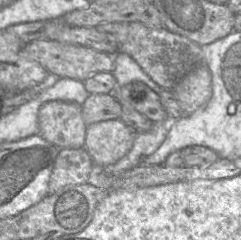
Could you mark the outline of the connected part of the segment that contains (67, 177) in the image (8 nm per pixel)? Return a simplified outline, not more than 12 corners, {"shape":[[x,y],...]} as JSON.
{"shape":[[85,148],[59,149],[48,194],[87,184]]}

